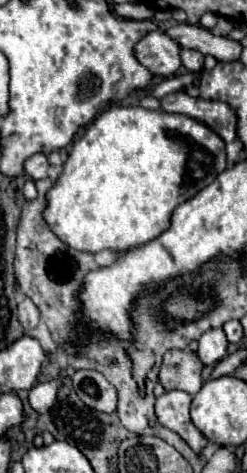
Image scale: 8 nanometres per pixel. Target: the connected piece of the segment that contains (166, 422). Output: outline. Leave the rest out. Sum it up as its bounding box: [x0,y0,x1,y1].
[156,390,208,454]

